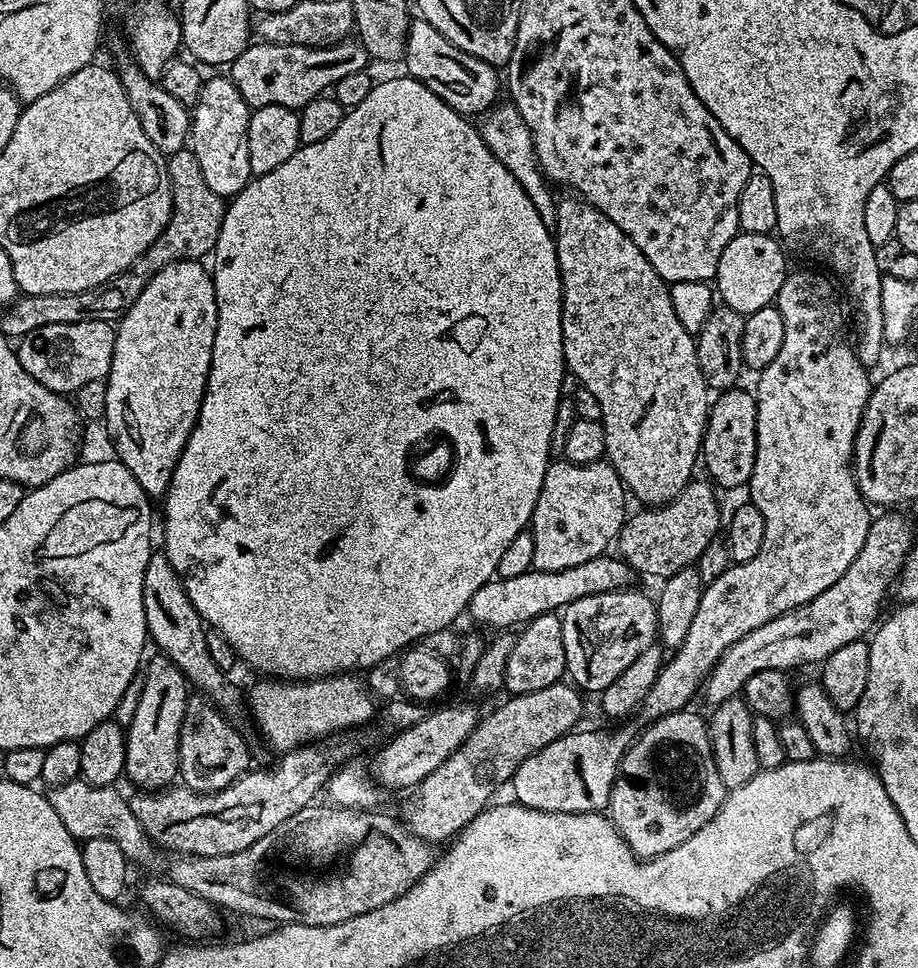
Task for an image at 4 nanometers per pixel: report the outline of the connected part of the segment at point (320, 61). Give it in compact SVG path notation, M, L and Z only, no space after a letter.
M349 38L325 48L252 42L230 66L230 78L238 86L238 94L249 109L262 106L286 106L301 109L316 96L335 89L346 74L363 72L369 67L370 57L359 39Z

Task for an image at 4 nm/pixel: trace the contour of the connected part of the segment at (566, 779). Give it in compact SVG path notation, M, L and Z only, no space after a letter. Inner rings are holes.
M621 723L613 732L580 732L573 730L562 738L542 746L512 775L510 789L515 803L543 812L599 812L608 806L608 799L622 758L638 735L638 728Z

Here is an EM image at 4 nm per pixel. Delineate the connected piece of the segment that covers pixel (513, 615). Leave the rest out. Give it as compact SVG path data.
M605 554L582 562L582 566L570 566L566 570L553 572L530 571L518 574L518 578L493 578L474 590L474 598L468 600L466 609L480 624L492 630L516 630L538 618L544 612L559 613L578 598L590 598L594 594L619 592L633 587L632 567L619 555Z

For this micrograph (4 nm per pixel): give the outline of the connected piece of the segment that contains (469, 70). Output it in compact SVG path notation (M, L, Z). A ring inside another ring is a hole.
M419 18L413 19L408 28L402 64L408 67L405 68L407 75L434 90L442 102L461 114L487 113L497 103L496 91L502 88L501 77L500 80L496 77L497 69L493 65L474 58L474 54L466 54L466 50L458 50L458 46L442 38L442 34L438 34L430 22Z

